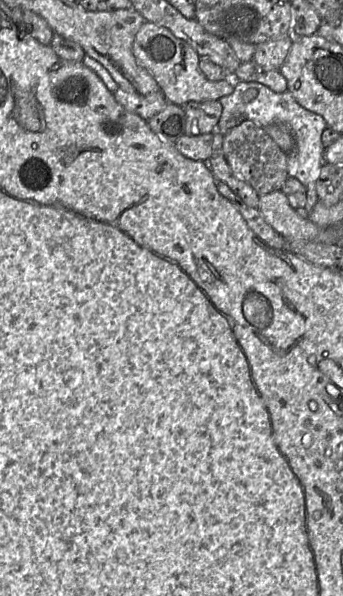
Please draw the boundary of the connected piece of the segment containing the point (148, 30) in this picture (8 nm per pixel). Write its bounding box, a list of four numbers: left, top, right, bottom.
[132,21,234,106]

